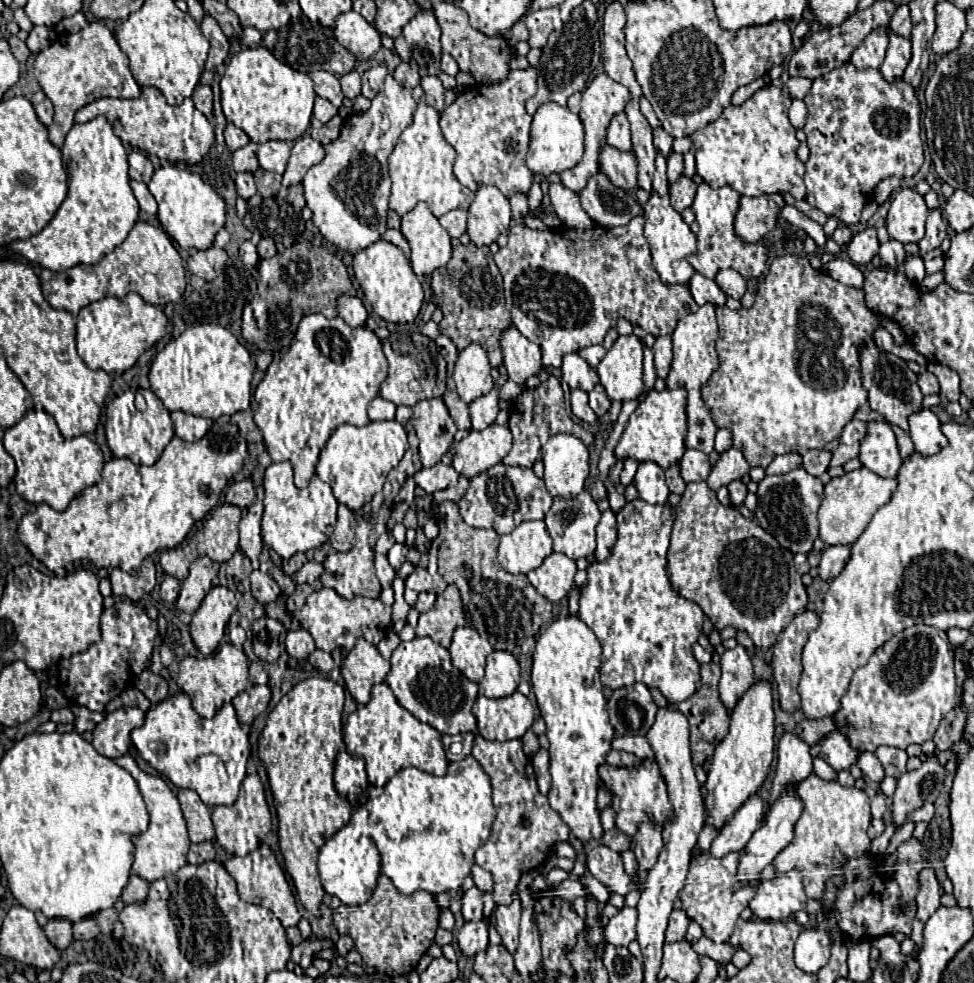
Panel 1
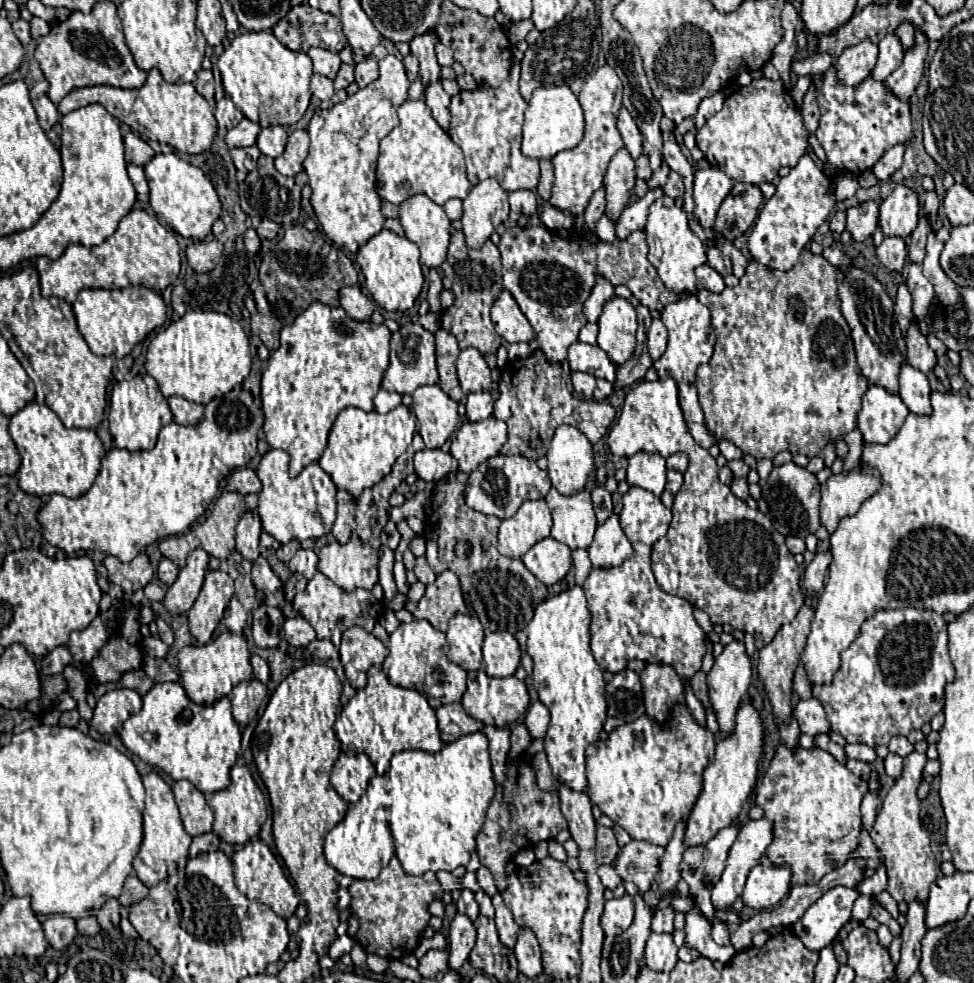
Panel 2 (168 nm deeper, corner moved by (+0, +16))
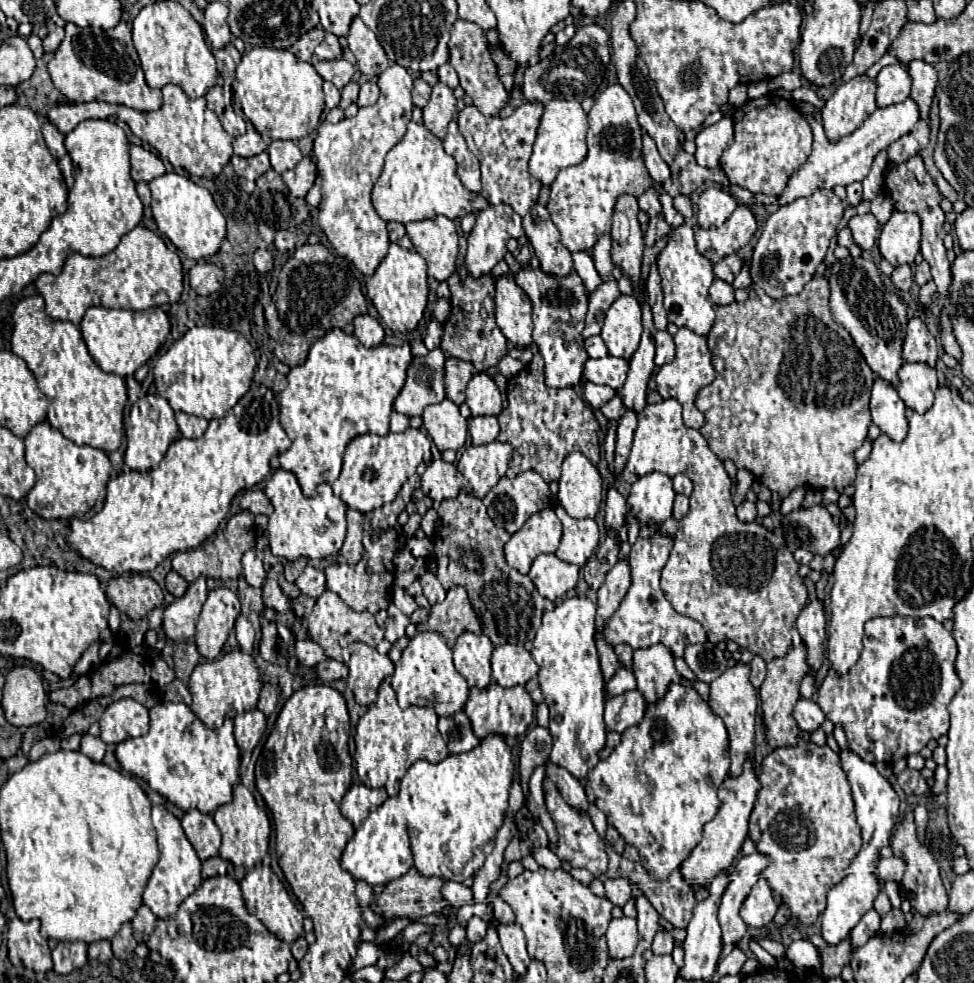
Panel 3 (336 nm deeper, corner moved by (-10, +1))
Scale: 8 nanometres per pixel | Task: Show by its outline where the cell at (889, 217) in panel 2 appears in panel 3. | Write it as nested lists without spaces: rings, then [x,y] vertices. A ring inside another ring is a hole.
[[[895,211],[879,237],[879,251],[893,267],[911,265],[919,253],[921,219],[917,213]]]

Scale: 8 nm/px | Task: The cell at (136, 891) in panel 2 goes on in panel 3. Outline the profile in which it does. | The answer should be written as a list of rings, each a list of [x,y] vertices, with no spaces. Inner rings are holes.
[[[141,905],[141,907],[137,909],[135,919],[133,919],[131,923],[133,923],[133,929],[135,929],[135,933],[133,933],[135,939],[137,939],[139,943],[145,943],[145,941],[149,939],[149,935],[153,933],[155,925],[157,925],[157,917],[151,913],[149,907]]]

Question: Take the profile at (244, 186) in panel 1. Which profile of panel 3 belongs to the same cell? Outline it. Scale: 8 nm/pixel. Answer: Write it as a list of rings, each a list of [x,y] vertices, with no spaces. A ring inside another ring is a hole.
[[[267,151],[251,157],[251,159],[243,159],[243,157],[237,157],[233,155],[231,157],[231,165],[235,169],[237,175],[249,179],[249,181],[255,181],[257,177],[261,177],[263,173],[267,173],[271,169],[271,163],[269,163],[269,155]]]

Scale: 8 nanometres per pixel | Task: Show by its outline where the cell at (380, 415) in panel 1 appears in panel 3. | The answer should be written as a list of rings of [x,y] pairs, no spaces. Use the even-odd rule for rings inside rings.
[[[393,413],[391,415],[391,431],[393,433],[403,433],[409,427],[409,417],[401,415],[401,413]]]

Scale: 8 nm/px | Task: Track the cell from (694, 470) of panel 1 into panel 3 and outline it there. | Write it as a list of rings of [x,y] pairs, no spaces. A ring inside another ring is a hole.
[[[677,475],[673,477],[673,491],[675,493],[683,493],[683,495],[691,495],[693,491],[693,483],[687,475]]]

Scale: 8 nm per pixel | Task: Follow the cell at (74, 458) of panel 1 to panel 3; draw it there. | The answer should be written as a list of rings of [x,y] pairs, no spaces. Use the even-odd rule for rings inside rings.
[[[47,421],[37,423],[25,437],[25,459],[37,473],[37,483],[27,495],[27,505],[39,517],[51,519],[91,519],[103,509],[105,487],[111,475],[111,463],[105,451],[89,445],[75,445]]]

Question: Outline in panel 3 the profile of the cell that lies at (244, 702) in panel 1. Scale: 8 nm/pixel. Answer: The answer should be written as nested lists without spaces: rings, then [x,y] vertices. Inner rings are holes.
[[[259,709],[241,713],[233,719],[235,723],[235,741],[239,745],[241,751],[253,751],[257,741],[261,739],[263,731],[265,731],[265,715]]]

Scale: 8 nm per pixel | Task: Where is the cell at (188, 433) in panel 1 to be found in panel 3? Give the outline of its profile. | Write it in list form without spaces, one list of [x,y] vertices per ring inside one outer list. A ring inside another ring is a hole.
[[[175,413],[175,419],[177,419],[177,425],[179,425],[180,434],[183,437],[201,437],[205,433],[205,429],[208,428],[209,421],[207,419],[201,419],[201,417],[195,417],[195,415],[189,415],[189,413]]]

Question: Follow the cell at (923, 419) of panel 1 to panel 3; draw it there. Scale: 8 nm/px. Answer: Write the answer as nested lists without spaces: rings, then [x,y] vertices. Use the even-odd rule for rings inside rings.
[[[903,363],[899,369],[897,393],[907,407],[925,413],[937,391],[937,371],[927,363]]]

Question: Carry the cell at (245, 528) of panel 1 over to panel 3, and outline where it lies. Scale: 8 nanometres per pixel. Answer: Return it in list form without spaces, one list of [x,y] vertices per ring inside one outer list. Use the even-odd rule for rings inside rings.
[[[249,549],[243,555],[243,573],[245,581],[251,587],[261,587],[265,581],[265,569],[263,569],[263,553],[259,549]]]

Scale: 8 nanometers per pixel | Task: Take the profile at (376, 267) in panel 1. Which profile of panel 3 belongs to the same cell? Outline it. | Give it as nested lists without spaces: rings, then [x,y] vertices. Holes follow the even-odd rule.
[[[389,245],[389,253],[385,255],[377,271],[365,279],[365,287],[385,327],[401,333],[413,331],[427,307],[427,263],[417,251],[407,251],[399,245]]]

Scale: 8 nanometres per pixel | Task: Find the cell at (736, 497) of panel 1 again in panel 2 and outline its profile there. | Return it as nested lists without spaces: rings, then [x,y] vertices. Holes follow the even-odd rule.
[[[733,478],[733,482],[731,482],[731,492],[733,492],[737,498],[747,500],[747,496],[749,496],[747,486],[749,486],[747,478]]]

